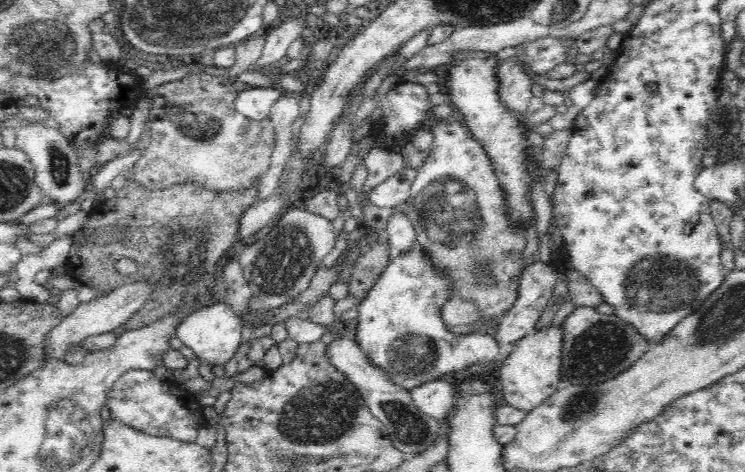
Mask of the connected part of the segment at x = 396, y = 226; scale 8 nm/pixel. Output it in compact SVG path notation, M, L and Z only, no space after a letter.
M406 212L396 213L390 217L385 238L389 241L392 258L413 250L416 246L416 233Z

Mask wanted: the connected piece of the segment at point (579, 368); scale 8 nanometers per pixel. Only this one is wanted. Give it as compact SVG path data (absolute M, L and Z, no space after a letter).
M576 306L565 318L560 378L562 385L595 385L628 370L650 347L646 337L614 313L601 314L594 307Z

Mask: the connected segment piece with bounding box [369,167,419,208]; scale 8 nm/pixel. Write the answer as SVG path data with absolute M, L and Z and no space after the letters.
M404 167L384 183L369 191L370 203L379 208L394 208L406 204L418 172L419 168Z

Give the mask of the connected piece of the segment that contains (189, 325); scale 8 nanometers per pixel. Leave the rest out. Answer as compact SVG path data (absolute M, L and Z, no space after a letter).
M224 302L192 311L178 326L176 334L184 345L191 348L194 354L212 365L225 365L236 354L242 342L241 318L234 309Z

